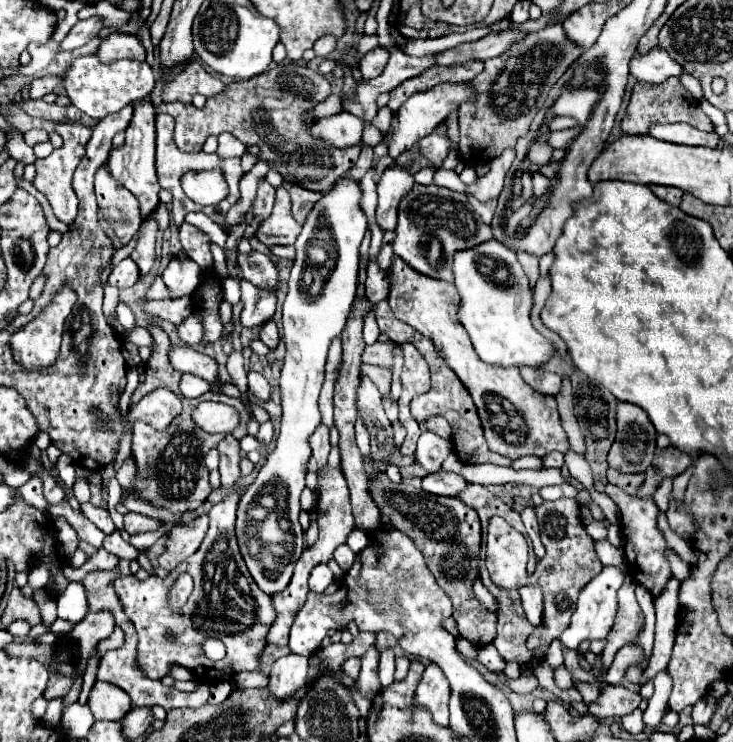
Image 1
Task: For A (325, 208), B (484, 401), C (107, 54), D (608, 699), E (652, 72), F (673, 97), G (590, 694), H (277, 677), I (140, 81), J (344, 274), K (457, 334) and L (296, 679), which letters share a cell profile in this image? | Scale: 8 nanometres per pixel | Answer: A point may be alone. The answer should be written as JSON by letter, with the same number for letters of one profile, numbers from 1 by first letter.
{"A":1,"B":2,"C":3,"D":4,"E":5,"F":6,"G":7,"H":8,"I":9,"J":1,"K":2,"L":8}

